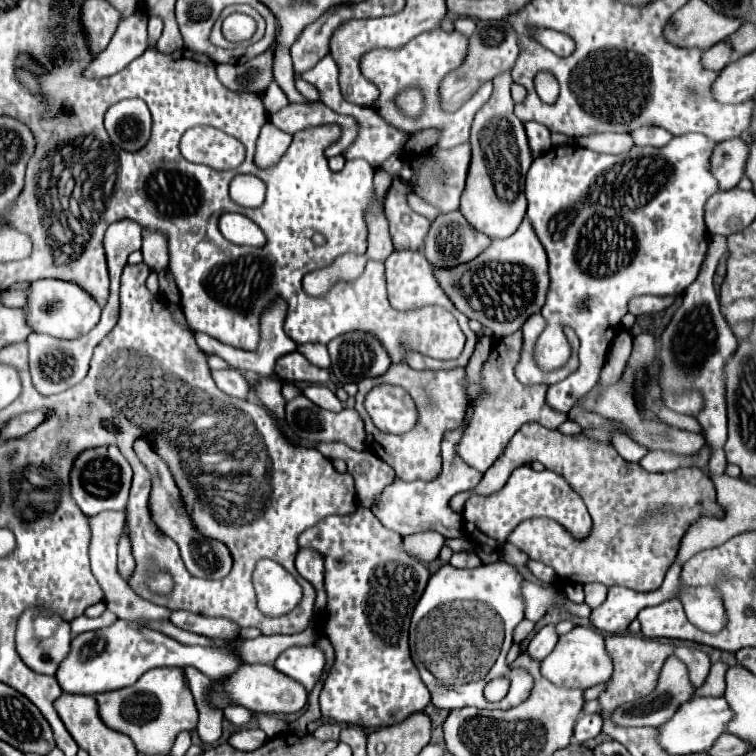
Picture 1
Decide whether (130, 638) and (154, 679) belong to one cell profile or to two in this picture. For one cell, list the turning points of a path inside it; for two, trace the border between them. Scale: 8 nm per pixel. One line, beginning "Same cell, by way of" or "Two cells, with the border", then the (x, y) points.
Two cells, with the border (95, 696), (100, 693), (117, 691), (118, 689), (134, 685), (146, 671), (156, 667), (183, 668)

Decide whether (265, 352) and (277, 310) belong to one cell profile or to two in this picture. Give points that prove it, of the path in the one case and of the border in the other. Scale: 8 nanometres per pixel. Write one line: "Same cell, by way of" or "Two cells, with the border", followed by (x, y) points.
Same cell, by way of (267, 330)

